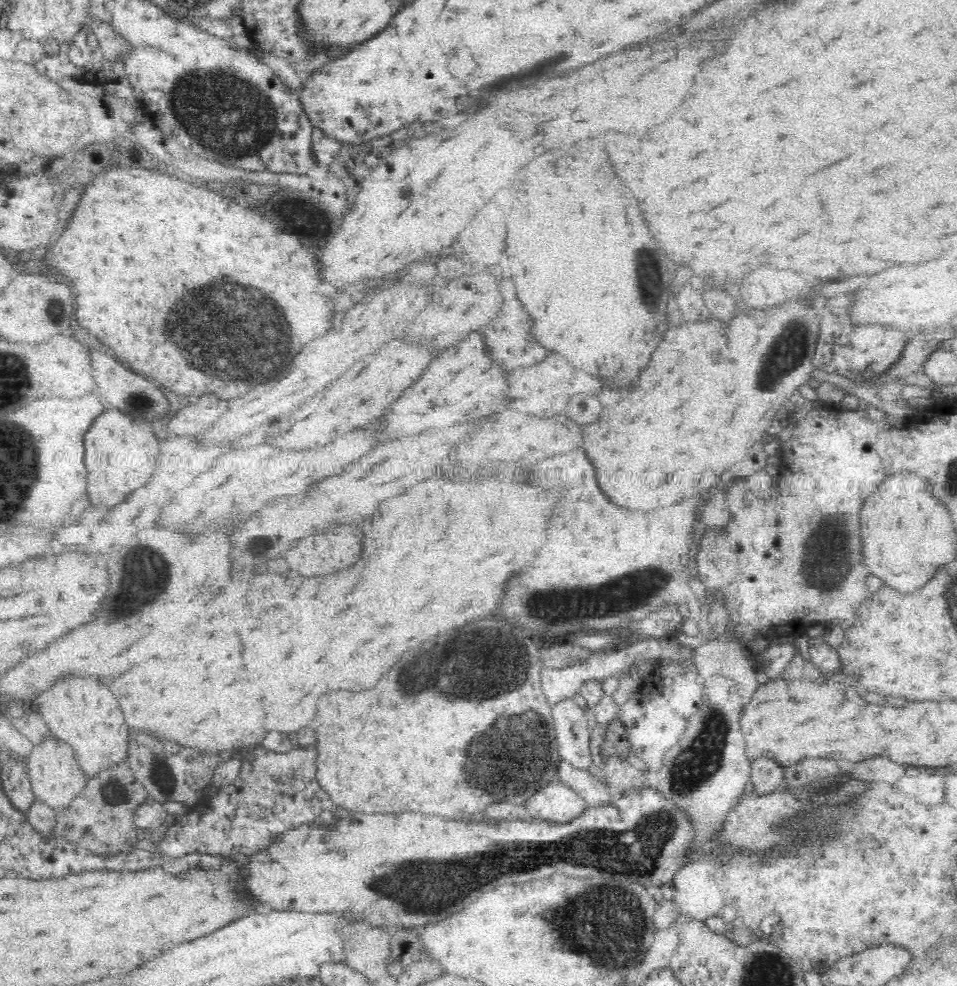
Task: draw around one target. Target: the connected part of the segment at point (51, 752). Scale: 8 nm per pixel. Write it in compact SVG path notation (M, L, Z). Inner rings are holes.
M48 736L48 740L31 747L27 761L22 761L26 774L29 776L32 792L36 798L53 806L66 806L86 788L88 775L84 773L84 766L76 758L76 752L68 743Z

